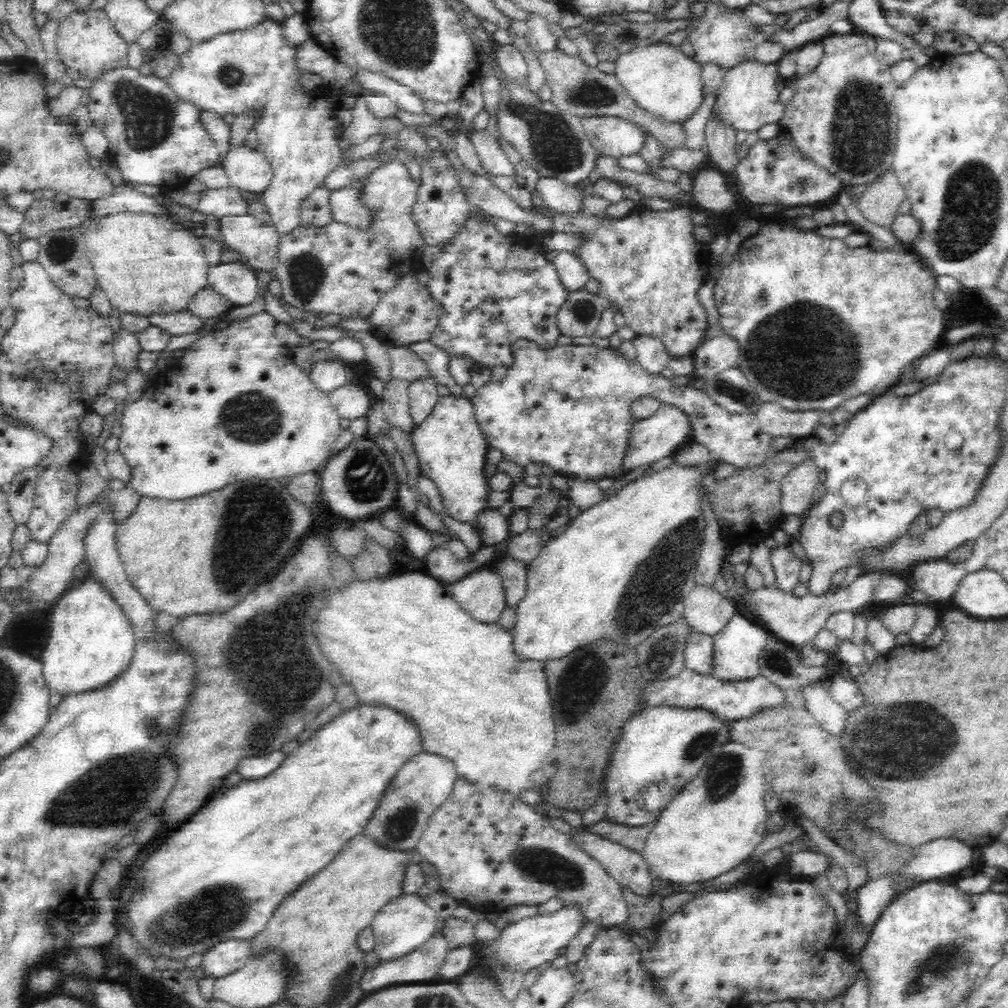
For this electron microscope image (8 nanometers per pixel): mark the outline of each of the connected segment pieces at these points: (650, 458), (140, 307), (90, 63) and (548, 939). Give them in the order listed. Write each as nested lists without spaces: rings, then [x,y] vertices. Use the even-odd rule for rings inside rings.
[[[660,405],[658,410],[648,418],[635,419],[626,434],[626,450],[620,460],[618,472],[621,476],[630,476],[634,468],[646,468],[653,462],[669,456],[674,450],[681,448],[691,437],[693,432],[687,414],[674,405]]]
[[[110,212],[106,215],[94,217],[84,226],[82,233],[85,236],[85,245],[97,280],[97,288],[102,290],[102,293],[108,297],[108,301],[110,301],[110,304],[113,306],[115,314],[137,314],[140,316],[150,317],[153,314],[180,312],[188,308],[189,302],[192,300],[192,296],[194,296],[200,288],[207,286],[209,266],[207,265],[204,251],[202,250],[200,238],[195,234],[190,233],[190,231],[182,228],[180,223],[174,223],[174,221],[170,219],[158,218],[156,215],[146,214],[144,212]]]
[[[102,9],[74,12],[70,17],[60,20],[57,24],[55,43],[62,64],[79,72],[79,77],[94,80],[104,72],[128,67],[128,41],[120,35]]]
[[[564,907],[549,915],[523,917],[517,922],[500,923],[500,934],[493,940],[486,941],[486,948],[475,956],[470,973],[478,980],[493,980],[497,985],[500,984],[502,974],[520,974],[524,979],[530,970],[554,961],[559,956],[558,951],[567,947],[568,940],[572,938],[572,934],[576,934],[580,922],[584,920],[574,907]]]

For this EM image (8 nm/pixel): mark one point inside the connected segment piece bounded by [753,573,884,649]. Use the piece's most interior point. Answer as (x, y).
(795, 620)

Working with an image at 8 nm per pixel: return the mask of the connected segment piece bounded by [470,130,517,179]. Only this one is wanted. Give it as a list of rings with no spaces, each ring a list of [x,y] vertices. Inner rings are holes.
[[[473,130],[473,133],[470,135],[470,141],[472,141],[477,150],[482,172],[486,176],[491,178],[497,176],[516,178],[517,170],[514,163],[501,149],[501,146],[486,132]]]

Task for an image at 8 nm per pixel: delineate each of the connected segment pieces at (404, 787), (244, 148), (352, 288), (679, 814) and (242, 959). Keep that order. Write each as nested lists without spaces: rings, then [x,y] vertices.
[[[420,752],[410,756],[406,762],[402,762],[394,778],[390,778],[390,782],[382,790],[378,808],[374,810],[360,835],[374,841],[380,848],[405,852],[415,848],[426,828],[428,816],[448,798],[457,779],[454,763],[439,754]]]
[[[254,143],[230,147],[220,164],[230,179],[230,186],[239,190],[262,193],[275,175],[266,155]]]
[[[384,161],[378,168],[366,172],[360,179],[362,182],[361,189],[358,190],[358,203],[368,211],[368,222],[366,224],[346,224],[345,222],[337,223],[336,221],[328,222],[324,226],[305,227],[300,225],[298,228],[291,230],[284,235],[280,243],[278,268],[274,271],[275,277],[281,282],[283,290],[284,302],[288,302],[290,306],[299,307],[315,311],[316,313],[326,314],[340,314],[344,318],[367,317],[374,310],[378,304],[380,297],[386,294],[387,290],[393,289],[397,282],[406,276],[418,276],[418,274],[425,271],[422,258],[424,258],[424,250],[426,250],[427,242],[423,232],[420,230],[420,224],[415,219],[413,210],[418,197],[419,186],[409,175],[409,169],[398,161]]]
[[[728,742],[714,753],[684,788],[662,809],[653,825],[654,830],[644,840],[640,857],[651,876],[671,884],[706,882],[732,870],[748,859],[752,851],[769,833],[766,829],[764,794],[767,784],[762,776],[762,753],[738,742]]]
[[[230,939],[217,942],[202,956],[202,970],[206,978],[223,978],[249,962],[249,944],[247,940]]]

